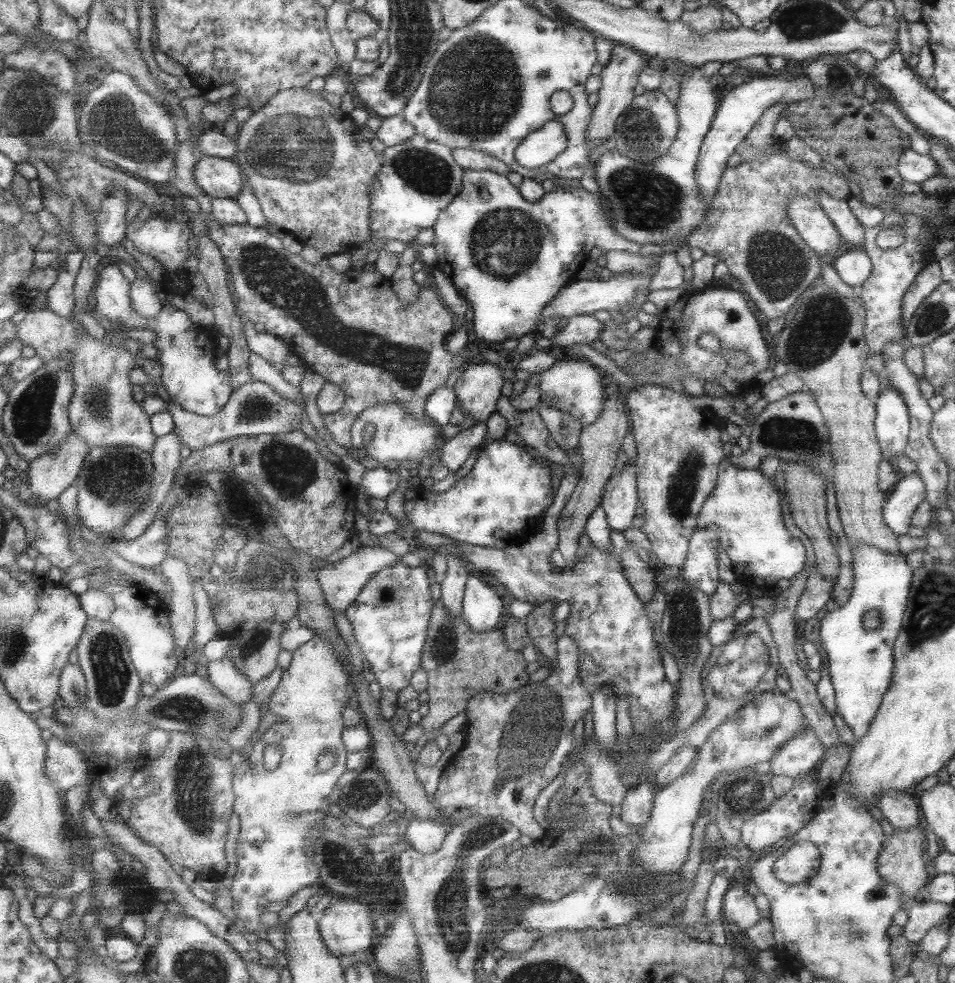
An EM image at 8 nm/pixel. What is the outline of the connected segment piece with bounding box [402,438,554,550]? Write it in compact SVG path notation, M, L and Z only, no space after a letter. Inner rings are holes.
M504 438L499 441L487 443L478 454L478 459L470 472L459 479L444 493L433 494L424 490L422 496L411 505L407 504L408 493L402 495L404 514L410 519L411 529L425 530L433 534L442 534L455 541L473 544L492 549L506 549L508 546L522 544L539 531L537 527L539 518L553 500L551 478L546 469L527 453L525 446L510 443Z

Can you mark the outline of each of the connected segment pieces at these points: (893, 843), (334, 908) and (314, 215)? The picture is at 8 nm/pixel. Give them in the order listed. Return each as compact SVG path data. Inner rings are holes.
M920 824L911 827L911 829L905 829L905 831L893 830L893 834L883 840L881 850L876 858L879 876L885 882L897 886L901 896L906 896L906 899L914 899L917 892L919 892L919 888L923 888L928 883L927 877L932 875L923 861L924 844L925 839L921 833Z
M340 897L325 910L319 928L327 948L335 956L369 952L377 932L367 901Z
M297 87L278 92L261 110L252 113L240 128L239 136L236 139L238 151L235 159L239 161L243 174L247 175L248 184L259 199L267 222L294 236L302 246L311 247L325 256L343 254L343 252L349 252L351 248L352 250L358 249L367 239L371 239L372 186L377 174L383 168L384 154L383 152L377 154L377 152L372 151L371 141L359 132L361 132L361 127L353 122L349 113L343 112L340 107L331 106L319 93L309 90L307 87Z

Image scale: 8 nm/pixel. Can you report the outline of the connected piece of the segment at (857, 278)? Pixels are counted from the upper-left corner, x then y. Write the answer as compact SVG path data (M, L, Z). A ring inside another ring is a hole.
M844 248L832 257L832 266L841 282L858 289L870 275L870 260L861 249Z

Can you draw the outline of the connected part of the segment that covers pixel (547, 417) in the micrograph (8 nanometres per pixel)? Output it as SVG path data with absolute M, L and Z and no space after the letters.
M540 403L535 408L538 410L542 423L559 448L565 453L575 451L578 448L578 436L582 429L580 422L557 408L545 407Z

